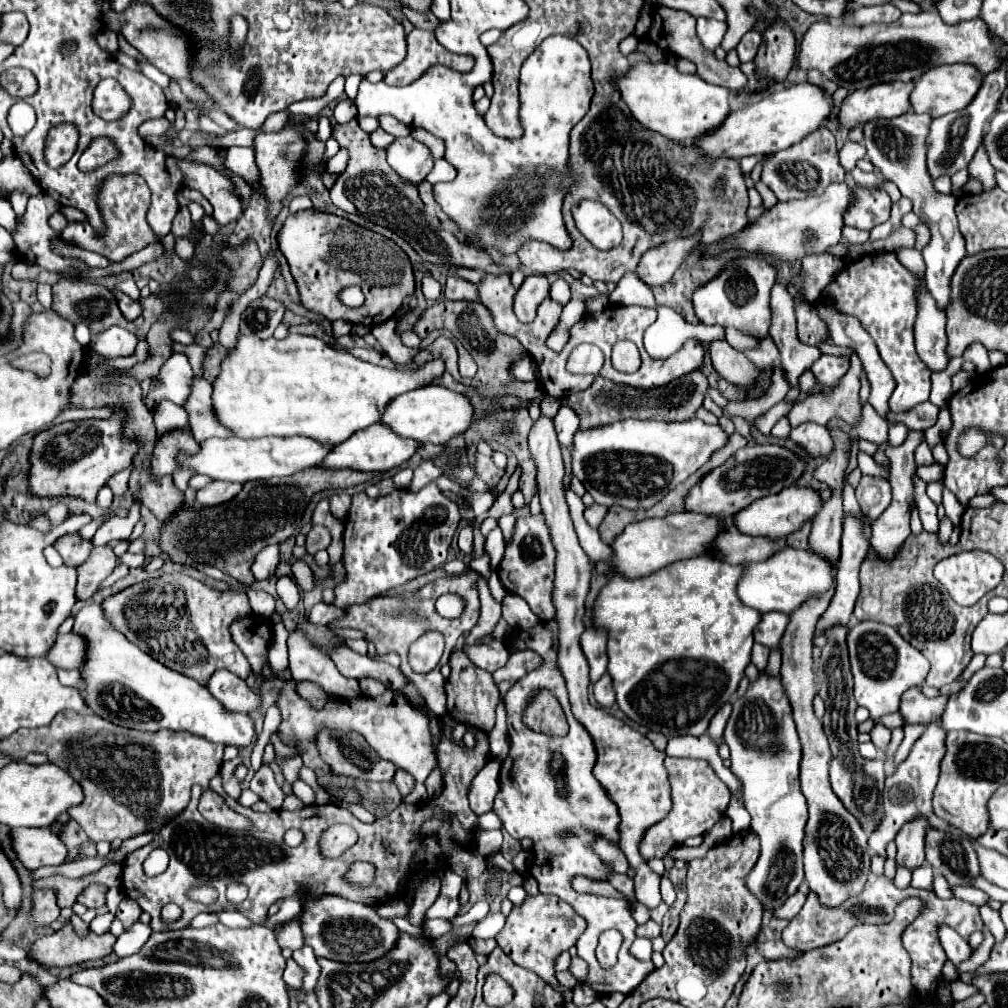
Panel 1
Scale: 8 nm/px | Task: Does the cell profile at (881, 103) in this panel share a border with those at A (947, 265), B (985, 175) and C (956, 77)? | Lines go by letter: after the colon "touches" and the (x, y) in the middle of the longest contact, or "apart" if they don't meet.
A: touches (886, 117)
B: apart
C: touches (910, 94)

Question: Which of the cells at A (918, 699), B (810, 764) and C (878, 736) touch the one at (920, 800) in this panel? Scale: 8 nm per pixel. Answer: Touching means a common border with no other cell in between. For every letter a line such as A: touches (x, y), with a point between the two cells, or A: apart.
A: touches (933, 721)
B: touches (867, 845)
C: apart

